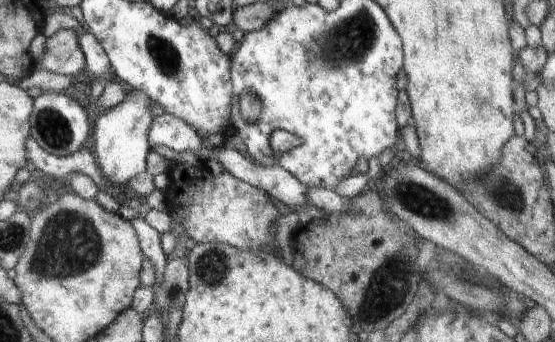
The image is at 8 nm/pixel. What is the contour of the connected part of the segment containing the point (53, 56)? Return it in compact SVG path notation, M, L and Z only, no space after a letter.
M59 29L46 39L44 55L35 61L35 69L60 75L79 76L86 67L75 29Z

